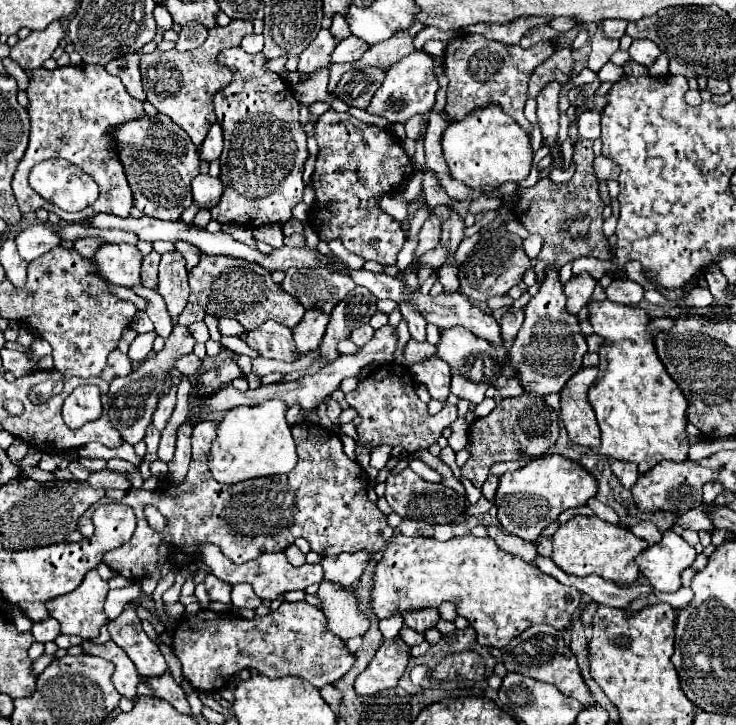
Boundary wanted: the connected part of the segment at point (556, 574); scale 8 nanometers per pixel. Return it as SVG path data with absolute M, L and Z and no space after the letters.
M536 556L536 560L532 564L538 566L538 570L542 570L542 574L552 576L566 586L574 586L582 594L590 596L594 602L604 604L604 606L612 606L612 608L624 608L624 604L628 606L630 600L634 600L638 594L650 594L652 592L652 586L620 588L614 582L606 582L606 580L598 578L596 574L590 574L590 576L584 576L584 578L570 576L570 574L562 572L558 566L554 566L554 562L550 558L544 558L544 556Z

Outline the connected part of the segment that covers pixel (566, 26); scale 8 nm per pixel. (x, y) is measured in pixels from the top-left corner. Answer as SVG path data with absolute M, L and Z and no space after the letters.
M554 18L552 22L550 22L550 26L558 32L558 34L562 34L562 32L568 32L568 30L572 30L572 28L582 28L584 24L578 24L578 22L570 22L570 18Z

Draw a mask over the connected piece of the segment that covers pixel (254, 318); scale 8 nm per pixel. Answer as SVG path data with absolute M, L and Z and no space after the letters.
M200 254L200 264L190 272L190 300L180 314L178 324L190 326L204 320L206 314L214 314L216 318L234 318L250 332L266 320L294 328L304 316L304 306L278 284L274 284L270 272L258 264L230 256Z

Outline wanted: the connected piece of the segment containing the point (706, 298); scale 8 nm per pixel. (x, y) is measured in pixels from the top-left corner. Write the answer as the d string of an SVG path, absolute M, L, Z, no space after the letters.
M694 286L690 292L686 292L686 298L682 298L682 302L686 306L692 306L692 308L702 308L702 306L714 304L714 298L712 298L712 294L710 294L708 288Z

